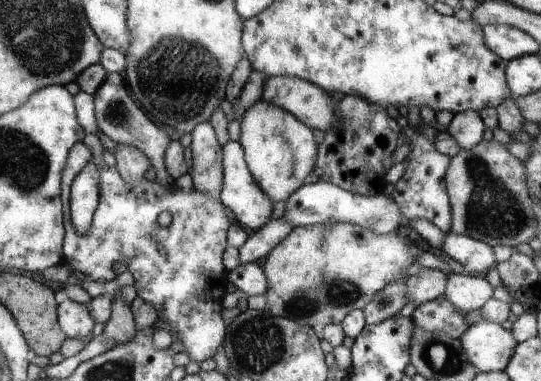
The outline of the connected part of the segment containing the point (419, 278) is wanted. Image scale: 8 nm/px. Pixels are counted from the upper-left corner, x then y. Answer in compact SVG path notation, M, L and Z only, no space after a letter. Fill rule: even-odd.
M418 268L406 282L406 299L416 306L427 301L434 301L444 294L447 274L443 269Z

